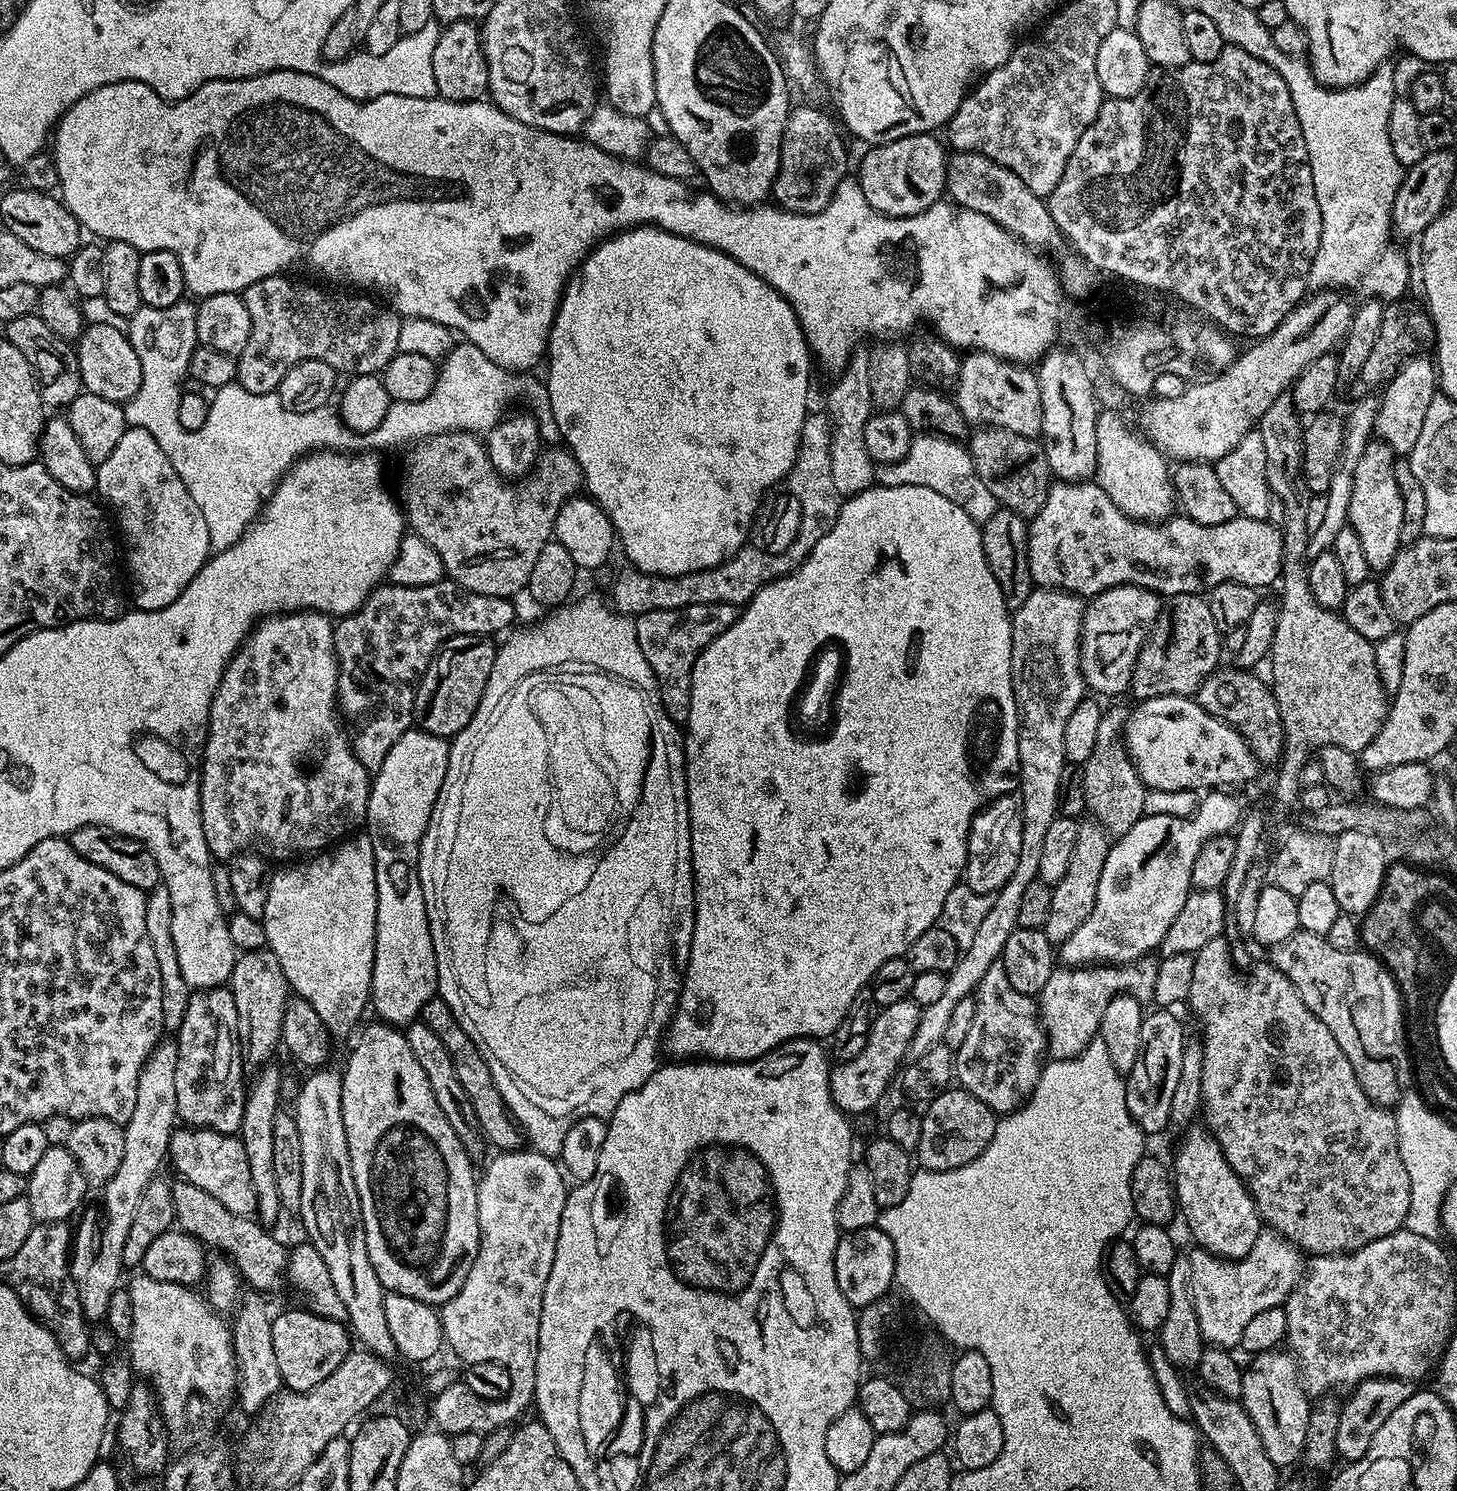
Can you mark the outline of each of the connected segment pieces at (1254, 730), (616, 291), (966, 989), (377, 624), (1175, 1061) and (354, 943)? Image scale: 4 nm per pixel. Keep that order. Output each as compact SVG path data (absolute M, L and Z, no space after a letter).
M1235 666L1224 667L1217 667L1215 672L1201 682L1199 690L1194 693L1196 703L1223 724L1236 729L1236 733L1247 742L1252 753L1256 755L1257 761L1279 761L1284 748L1284 723L1271 687L1265 681L1263 684L1255 676L1255 671Z
M641 226L639 228L626 228L623 232L609 235L600 241L595 248L589 252L586 259L581 260L572 277L568 279L568 285L564 287L564 293L560 295L560 305L556 311L556 317L552 323L552 333L548 339L548 350L546 353L546 365L548 364L548 378L546 385L549 394L550 410L553 411L554 422L557 423L558 430L572 457L582 466L584 471L584 488L587 495L595 500L603 508L604 513L610 518L612 530L616 533L619 547L624 547L624 552L628 555L628 560L633 569L646 574L655 576L681 576L691 574L698 570L713 568L729 560L732 555L740 551L749 543L752 522L756 518L756 512L760 508L760 502L764 498L764 493L787 477L788 471L792 469L792 464L796 461L796 452L800 448L800 431L804 425L804 417L810 411L808 405L808 375L812 372L813 357L810 355L808 340L804 337L804 332L800 329L800 319L794 314L794 310L783 300L773 288L762 278L758 278L746 266L742 266L734 258L727 256L725 252L720 252L716 248L710 248L705 244L699 244L693 240L682 238L678 234L670 234L661 228L651 226Z
M1033 587L1030 598L1026 598L1026 602L1022 602L1022 606L1018 606L1011 613L1012 617L1012 689L1014 690L1014 698L1016 699L1016 713L1020 715L1020 733L1018 734L1018 758L1020 759L1020 783L1018 785L1018 795L1022 798L1022 854L1018 858L1018 866L1014 869L1014 874L1010 874L1010 882L1006 882L1006 886L1002 886L1000 891L994 895L994 906L990 906L990 910L986 914L986 918L978 926L978 930L974 933L974 939L970 942L970 946L963 949L959 960L953 966L951 972L947 973L948 981L946 982L946 991L943 992L942 998L930 1002L930 1006L926 1006L920 1013L920 1021L918 1022L918 1030L914 1030L914 1038L908 1047L908 1056L914 1057L918 1054L926 1054L926 1050L930 1050L930 1046L941 1043L946 1034L946 1026L950 1019L950 1013L954 1011L957 1002L962 1002L962 998L973 995L975 993L978 982L982 982L982 974L986 974L986 970L990 970L990 966L994 966L996 960L1001 959L1006 946L1006 938L1010 938L1010 934L1018 927L1018 906L1022 902L1022 893L1026 891L1026 886L1030 886L1030 882L1038 879L1038 862L1042 859L1042 841L1046 838L1046 829L1050 826L1050 822L1054 822L1054 818L1058 815L1058 790L1059 778L1062 776L1062 770L1066 763L1064 751L1062 750L1062 733L1066 731L1066 721L1070 719L1070 714L1074 714L1074 706L1078 706L1078 702L1086 699L1086 685L1084 683L1084 675L1080 669L1080 627L1082 626L1082 618L1086 604L1081 597L1075 592L1061 592L1059 588L1042 588Z
M447 578L430 586L398 586L384 582L368 595L368 600L360 611L351 612L349 616L341 616L335 621L334 646L336 663L340 665L336 687L338 708L343 715L345 712L352 719L352 750L366 767L370 770L380 768L386 754L390 754L390 746L394 746L394 742L402 738L407 728L413 727L416 689L419 688L426 670L432 665L432 659L439 652L440 645L455 636L497 634L496 632L504 631L507 633L516 620L516 608L512 604L515 603L506 596L467 592Z
M1157 1007L1156 1012L1145 1011L1142 1022L1142 1046L1138 1050L1138 1062L1134 1062L1134 1070L1126 1073L1126 1110L1130 1110L1130 1118L1146 1134L1160 1132L1169 1127L1170 1102L1181 1075L1182 1052L1186 1041L1184 1028L1175 1015L1175 1011Z
M364 834L352 839L337 843L331 850L325 850L311 858L277 867L280 869L277 872L275 869L270 876L270 890L266 894L266 910L262 917L268 939L267 947L272 949L278 962L282 962L289 989L295 995L306 998L310 1006L314 1006L328 1035L333 1038L353 1035L352 1027L361 1023L360 1015L369 1007L372 991L376 949L374 846Z

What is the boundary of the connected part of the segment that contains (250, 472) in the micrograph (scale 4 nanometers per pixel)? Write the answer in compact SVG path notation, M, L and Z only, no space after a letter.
M185 298L174 302L174 306L165 308L141 306L127 321L126 335L138 354L138 362L142 362L142 386L138 386L138 394L134 394L134 398L130 398L127 404L123 405L128 428L148 432L152 435L152 440L158 442L162 454L166 454L168 464L174 466L176 479L182 482L186 490L190 490L192 504L198 506L200 520L206 522L206 530L210 530L210 542L216 552L234 546L234 542L242 538L244 531L252 527L253 520L260 515L260 509L264 507L268 497L288 473L289 468L309 452L347 448L352 450L396 448L399 444L408 446L415 441L425 440L427 436L448 432L448 420L444 420L444 416L385 416L373 432L367 435L353 434L340 418L331 420L332 414L334 416L331 407L325 406L305 412L286 410L279 396L270 392L250 394L250 390L235 382L227 384L225 388L215 389L213 396L216 397L211 397L206 423L202 426L202 430L191 432L182 426L182 422L178 422L178 402L182 391L180 379L185 379L190 358L194 349L200 344L197 338L196 304L191 299Z

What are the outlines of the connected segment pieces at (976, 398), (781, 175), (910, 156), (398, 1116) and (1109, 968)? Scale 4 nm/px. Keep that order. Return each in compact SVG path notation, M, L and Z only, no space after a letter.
M969 351L961 359L954 399L969 425L1005 428L1014 430L1014 434L1039 437L1042 430L1042 390L1034 378L1008 384L1008 376L1016 376L1019 372L1022 372L1021 365L989 352Z
M808 104L789 111L780 147L778 174L772 183L775 203L787 212L807 216L818 214L830 202L834 190L838 190L840 183L849 175L848 152L840 137L841 129L837 121L829 116L822 109L811 108Z
M923 132L867 149L868 153L860 160L858 179L862 194L866 194L866 202L870 202L875 212L881 212L883 216L913 216L941 203L948 186L949 153L944 152L945 145L940 145L936 138Z
M368 1022L363 1025L364 1033L355 1037L356 1045L342 1067L342 1126L346 1126L346 1142L350 1150L350 1166L354 1174L354 1186L360 1199L360 1213L364 1219L366 1234L366 1250L370 1254L370 1262L374 1266L374 1274L378 1274L378 1282L382 1282L385 1293L397 1292L418 1302L433 1306L441 1306L450 1302L466 1282L467 1274L478 1257L478 1176L472 1173L473 1157L468 1155L458 1134L454 1134L454 1126L446 1122L446 1114L442 1114L442 1106L438 1106L438 1098L434 1098L434 1090L430 1090L430 1082L426 1082L426 1074L414 1053L410 1050L407 1035L399 1027L383 1022Z
M1144 958L1139 962L1119 966L1110 964L1094 964L1078 968L1060 966L1052 971L1046 986L1041 990L1038 997L1040 1022L1044 1026L1044 1035L1048 1037L1047 1051L1050 1053L1051 1059L1065 1060L1071 1056L1077 1056L1082 1050L1086 1050L1086 1046L1090 1046L1092 1040L1097 1039L1102 1022L1102 1010L1106 1010L1110 998L1127 994L1141 1002L1151 1001L1154 994L1156 965L1157 961L1155 959Z

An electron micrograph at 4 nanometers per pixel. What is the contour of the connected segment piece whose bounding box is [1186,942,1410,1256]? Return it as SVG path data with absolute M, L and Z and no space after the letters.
M1206 942L1206 946L1202 946L1194 953L1194 982L1190 982L1190 994L1188 995L1186 1004L1187 1007L1192 1007L1194 1015L1200 1019L1200 1033L1198 1033L1198 1039L1204 1046L1204 1053L1202 1054L1202 1088L1201 1098L1203 1100L1202 1105L1202 1120L1203 1127L1207 1128L1212 1133L1212 1139L1218 1142L1218 1146L1222 1150L1222 1154L1226 1158L1226 1162L1230 1162L1230 1166L1234 1170L1234 1174L1238 1174L1238 1178L1244 1185L1247 1186L1248 1192L1254 1198L1256 1208L1260 1211L1261 1221L1271 1231L1278 1232L1284 1236L1291 1244L1296 1245L1297 1248L1303 1250L1305 1253L1312 1256L1339 1256L1346 1252L1353 1252L1358 1250L1362 1246L1366 1246L1370 1242L1374 1242L1378 1238L1386 1238L1386 1234L1394 1234L1401 1231L1404 1228L1404 1219L1406 1218L1406 1210L1410 1210L1410 1177L1406 1175L1406 1170L1401 1168L1372 1168L1370 1158L1368 1158L1368 1152L1356 1152L1356 1136L1344 1136L1344 1088L1348 1088L1348 1071L1352 1068L1350 1062L1346 1058L1346 1054L1342 1054L1342 1046L1338 1046L1338 1042L1334 1038L1334 1034L1330 1034L1330 1030L1326 1030L1326 1022L1322 1022L1316 1015L1308 1009L1306 1002L1302 1002L1301 996L1288 978L1277 968L1274 968L1270 962L1255 963L1250 970L1250 977L1245 981L1239 980L1237 969L1232 962L1232 956L1230 952L1216 952L1216 944Z

